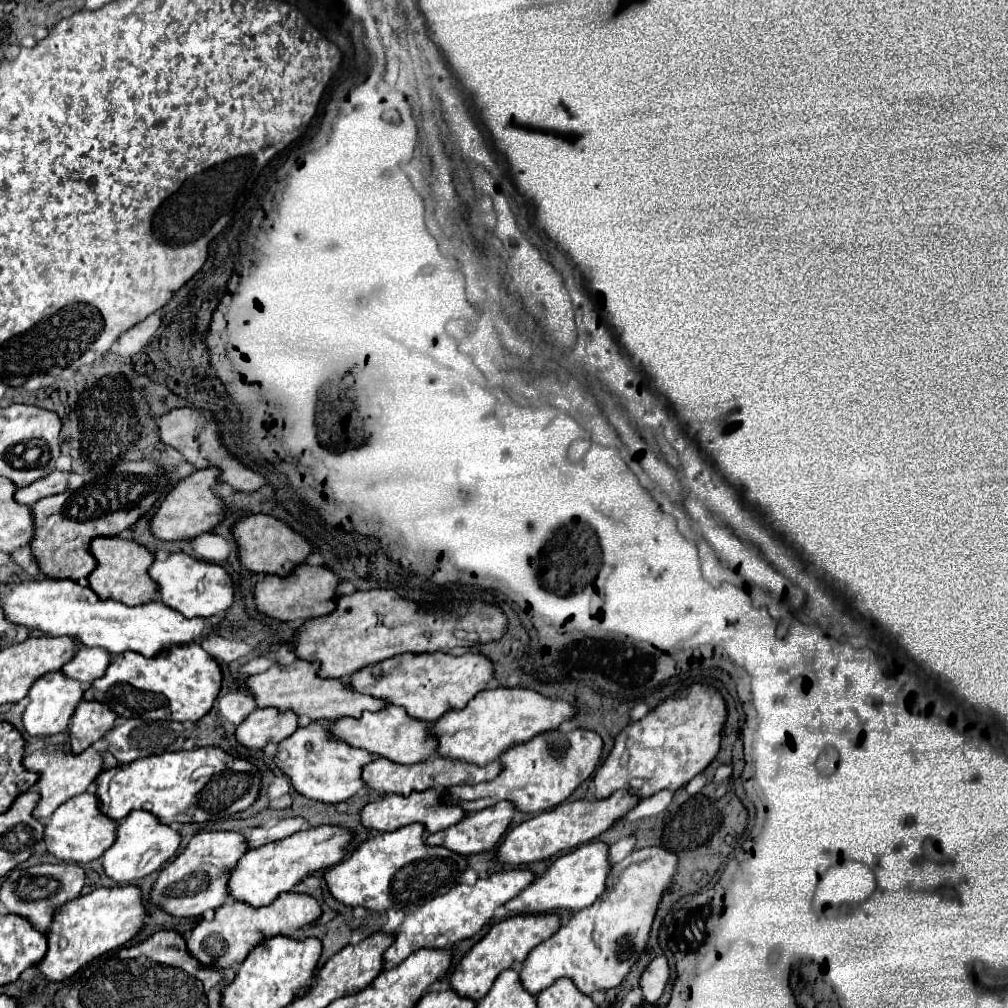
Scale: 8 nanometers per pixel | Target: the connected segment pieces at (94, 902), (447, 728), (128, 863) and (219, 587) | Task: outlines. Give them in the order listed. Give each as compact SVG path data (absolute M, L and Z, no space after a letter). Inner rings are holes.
M117 886L117 888L97 888L87 896L67 902L59 914L55 914L55 926L47 932L49 950L39 962L39 970L47 980L65 980L71 978L79 968L87 966L95 958L117 950L141 934L145 918L149 916L145 900L141 898L139 886Z
M489 688L479 692L463 710L451 710L433 724L433 734L439 740L439 756L459 758L485 766L499 760L499 754L531 738L557 730L563 722L573 720L577 708L565 700L551 700L527 688Z
M135 810L127 818L123 818L123 822L119 822L117 840L103 854L103 868L105 868L107 876L113 878L115 882L129 884L133 880L139 880L139 878L159 870L169 858L173 858L177 854L179 842L181 842L181 834L171 830L167 824L161 824L159 820L155 820L155 814Z
M183 552L171 554L163 562L155 560L153 566L149 568L149 574L159 584L161 600L167 606L179 610L185 618L217 616L217 614L223 614L227 608L231 608L235 602L235 584L223 566L205 562L205 560L197 560Z

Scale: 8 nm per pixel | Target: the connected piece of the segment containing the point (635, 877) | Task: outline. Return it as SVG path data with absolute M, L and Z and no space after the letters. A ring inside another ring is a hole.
M641 848L627 856L627 862L635 862L625 868L615 882L609 884L605 894L589 908L573 914L557 934L539 944L523 962L521 982L531 994L539 994L555 980L567 976L583 994L597 990L609 990L619 986L629 970L643 956L649 932L663 898L663 892L673 882L679 856L665 848Z

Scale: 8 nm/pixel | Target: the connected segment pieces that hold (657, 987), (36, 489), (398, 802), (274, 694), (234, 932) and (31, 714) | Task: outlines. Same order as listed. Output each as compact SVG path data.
M665 954L653 958L653 962L647 966L647 970L641 976L641 988L643 988L645 1000L649 1004L655 1004L661 998L661 994L669 982L669 976L671 976L671 970L669 970L669 962L667 962Z
M55 470L47 478L41 478L41 480L33 482L27 488L19 488L15 492L15 498L17 498L17 502L23 502L27 506L33 506L37 500L41 500L45 496L53 496L53 494L59 494L59 492L67 490L69 476L71 476L71 472Z
M423 790L423 792L411 792L409 796L387 794L385 798L367 804L363 808L361 818L363 818L363 826L375 828L375 830L381 830L381 832L393 832L393 830L399 830L399 828L409 826L413 822L425 824L425 828L429 832L439 832L439 830L445 830L445 828L453 826L455 822L461 822L461 818L465 818L467 814L469 812L465 812L463 808L459 808L455 804L445 804L437 790Z
M295 660L289 666L271 666L267 672L249 676L249 690L255 694L255 702L259 708L279 708L279 710L295 710L299 714L299 727L307 726L311 720L339 720L345 716L359 718L361 712L379 712L387 706L381 698L371 698L367 694L357 694L347 686L345 680L331 680L319 676L319 662Z
M287 892L287 894L281 894L269 906L261 906L261 908L251 908L247 906L247 902L227 900L221 908L215 910L215 916L211 922L201 920L195 926L195 930L191 932L191 938L187 940L187 948L205 966L231 968L231 966L239 966L239 962L243 962L247 954L255 946L263 944L267 938L277 936L277 934L295 936L297 930L301 930L307 924L317 922L319 916L321 916L321 906L309 894Z
M51 672L45 674L43 678L39 678L31 690L29 690L29 704L25 708L23 714L23 724L29 736L51 736L51 734L59 734L65 732L69 728L71 716L75 712L75 706L79 704L79 700L83 698L83 684L79 680L67 678L63 672Z

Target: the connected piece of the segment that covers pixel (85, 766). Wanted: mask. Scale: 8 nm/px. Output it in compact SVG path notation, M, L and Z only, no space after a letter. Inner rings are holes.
M93 746L87 748L81 754L73 754L67 748L57 750L35 750L25 756L25 764L29 770L39 772L41 778L37 782L37 790L41 794L39 806L35 808L35 818L45 822L63 802L67 802L71 796L77 796L81 792L87 792L87 786L97 780L97 776L103 772L103 756Z

